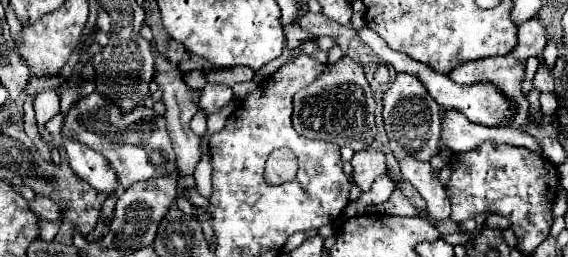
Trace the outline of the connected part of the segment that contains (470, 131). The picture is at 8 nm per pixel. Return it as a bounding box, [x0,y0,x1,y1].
[440,110,540,154]

